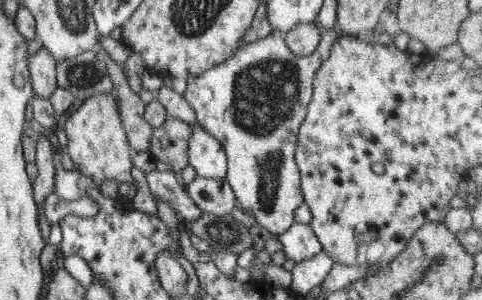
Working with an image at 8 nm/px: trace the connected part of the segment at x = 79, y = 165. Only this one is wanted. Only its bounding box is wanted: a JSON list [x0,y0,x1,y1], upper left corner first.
[65,91,135,184]

